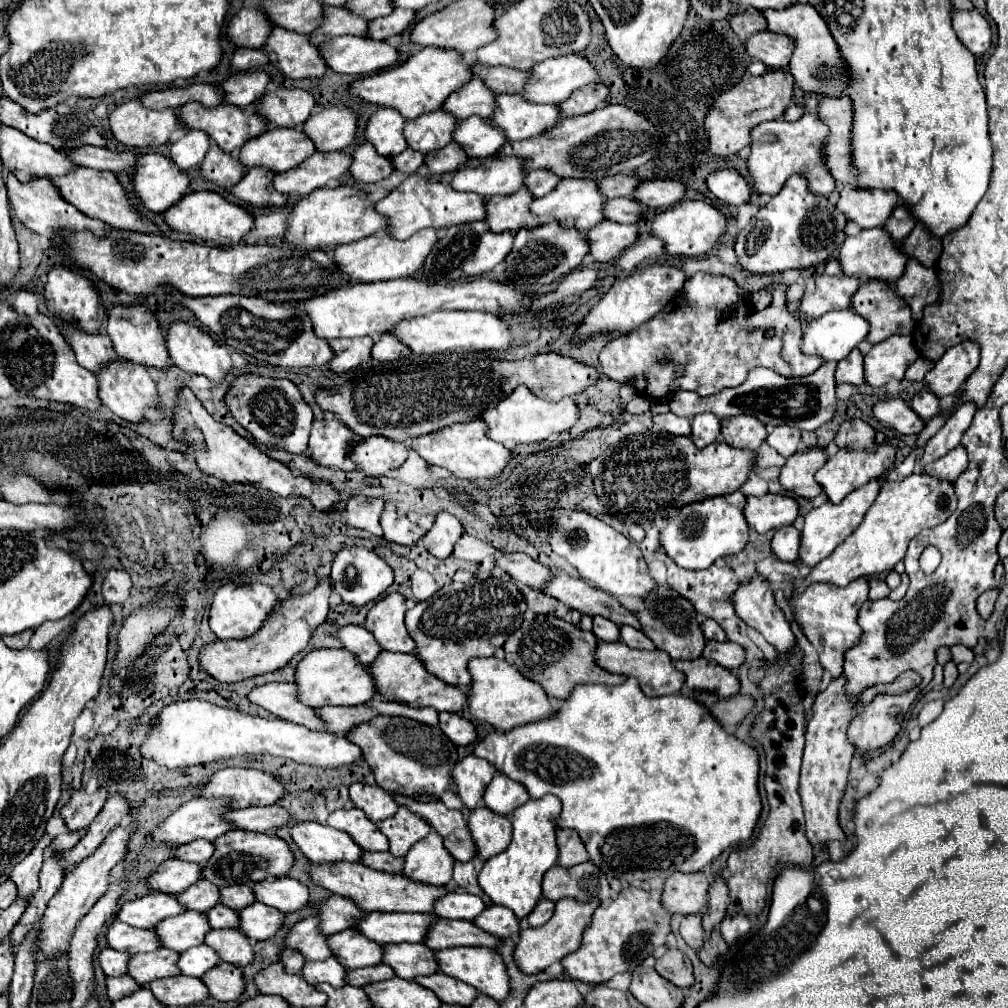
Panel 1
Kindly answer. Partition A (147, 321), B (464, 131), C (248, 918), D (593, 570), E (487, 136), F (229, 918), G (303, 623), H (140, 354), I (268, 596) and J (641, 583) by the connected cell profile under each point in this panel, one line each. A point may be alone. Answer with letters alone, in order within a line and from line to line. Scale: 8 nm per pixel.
A H
B E
C
D J
F
G
I

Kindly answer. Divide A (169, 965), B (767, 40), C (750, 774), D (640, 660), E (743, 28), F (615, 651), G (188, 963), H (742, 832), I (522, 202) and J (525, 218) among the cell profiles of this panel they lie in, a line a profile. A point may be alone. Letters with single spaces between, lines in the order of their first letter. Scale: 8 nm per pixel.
A
B
C H
D F
E
G
I J

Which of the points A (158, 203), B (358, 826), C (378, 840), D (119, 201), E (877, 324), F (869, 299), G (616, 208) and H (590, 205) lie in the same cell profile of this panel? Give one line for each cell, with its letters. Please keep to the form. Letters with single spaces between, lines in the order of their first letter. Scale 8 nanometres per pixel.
A
B C
D
E F
G
H

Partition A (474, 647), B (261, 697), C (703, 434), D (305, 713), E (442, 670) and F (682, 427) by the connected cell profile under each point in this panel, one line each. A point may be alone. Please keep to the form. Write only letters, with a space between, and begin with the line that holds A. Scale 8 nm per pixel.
A E
B D
C
F

